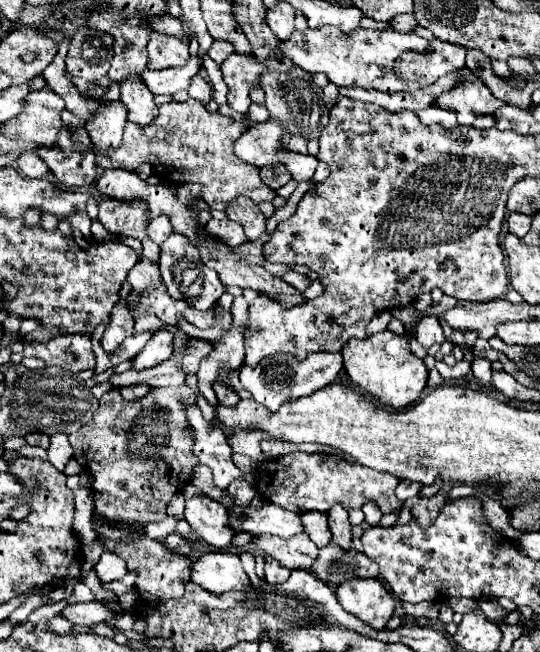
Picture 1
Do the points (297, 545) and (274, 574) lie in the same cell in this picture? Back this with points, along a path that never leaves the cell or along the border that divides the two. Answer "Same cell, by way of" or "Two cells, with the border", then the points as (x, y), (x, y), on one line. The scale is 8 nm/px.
Two cells, with the border (264, 556), (272, 557), (274, 560), (277, 560), (277, 563), (279, 563), (281, 567), (287, 568), (291, 571)

